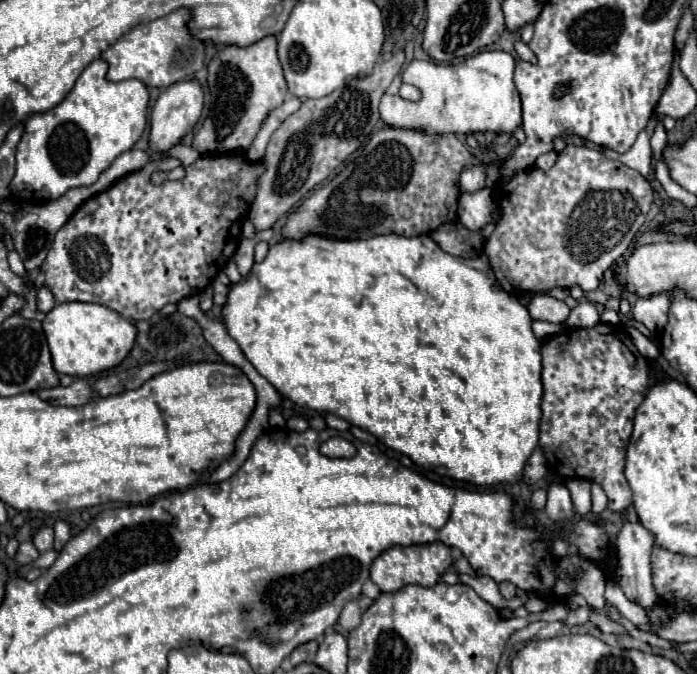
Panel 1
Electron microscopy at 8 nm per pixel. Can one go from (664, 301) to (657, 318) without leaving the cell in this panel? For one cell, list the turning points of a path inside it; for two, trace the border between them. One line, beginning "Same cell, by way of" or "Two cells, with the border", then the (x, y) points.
Same cell, by way of (655, 312)

